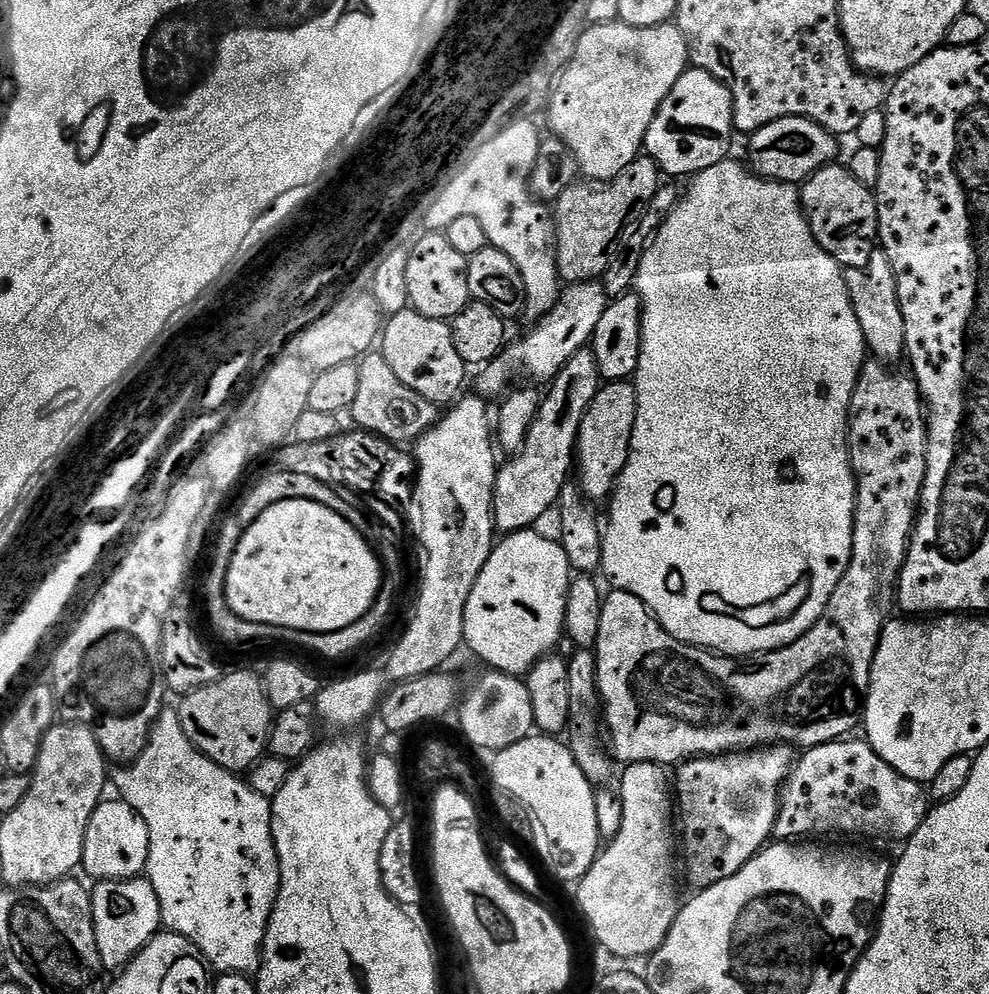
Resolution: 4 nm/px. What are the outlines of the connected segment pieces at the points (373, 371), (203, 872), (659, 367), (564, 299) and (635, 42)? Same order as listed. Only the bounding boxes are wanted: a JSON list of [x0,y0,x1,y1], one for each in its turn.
[[350,350,438,442],[119,711,280,974],[600,158,866,658],[475,280,610,398],[546,22,689,182]]

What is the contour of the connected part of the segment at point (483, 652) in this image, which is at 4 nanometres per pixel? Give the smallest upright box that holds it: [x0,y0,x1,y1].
[464,530,574,678]

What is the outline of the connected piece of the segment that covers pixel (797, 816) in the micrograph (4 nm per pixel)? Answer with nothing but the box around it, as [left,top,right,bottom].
[774,738,930,842]

